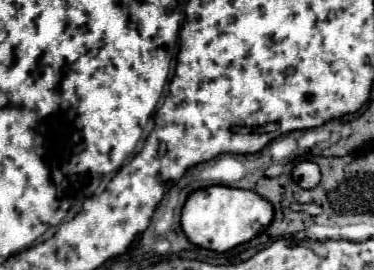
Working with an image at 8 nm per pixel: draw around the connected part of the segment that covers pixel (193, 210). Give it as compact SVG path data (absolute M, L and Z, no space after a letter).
M209 186L205 190L193 192L187 198L181 214L181 226L193 244L215 252L227 252L265 232L273 222L273 216L275 216L273 204L251 190Z

